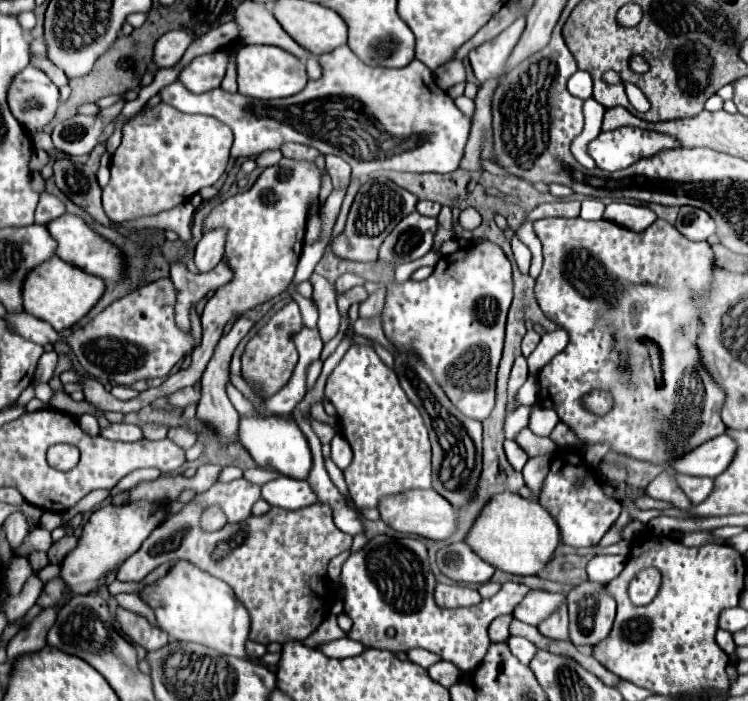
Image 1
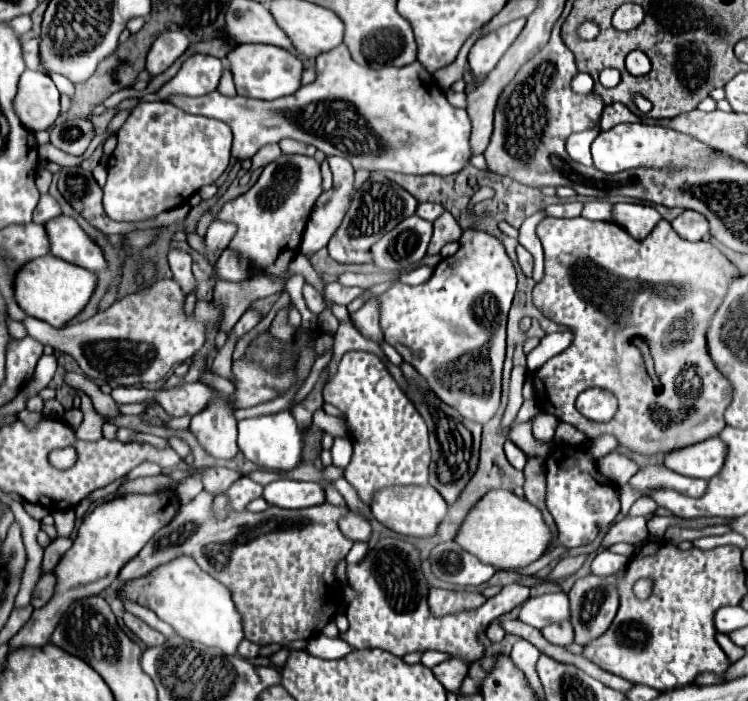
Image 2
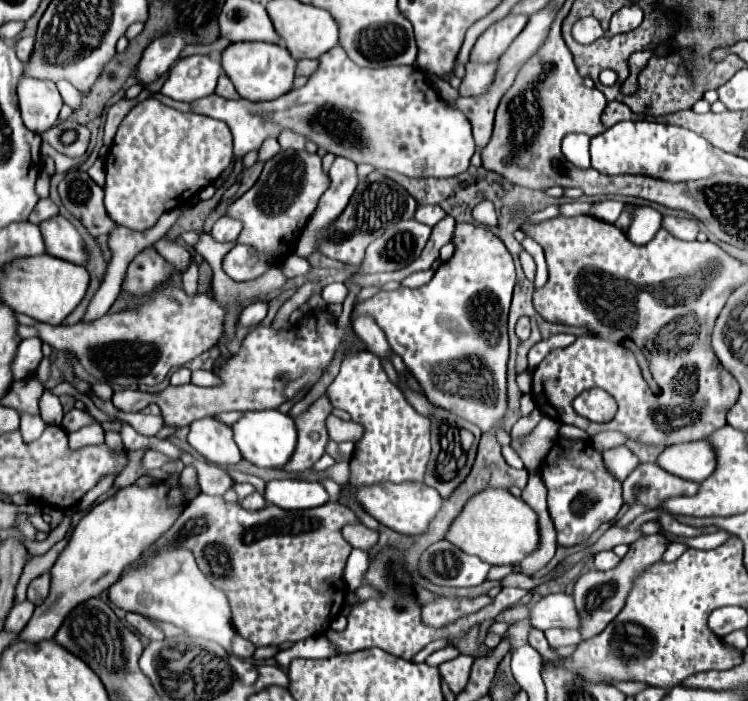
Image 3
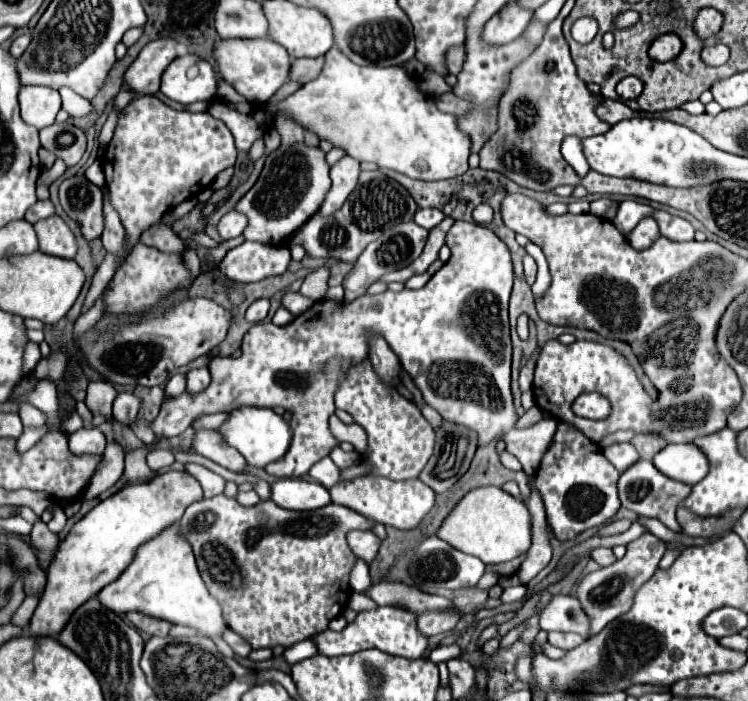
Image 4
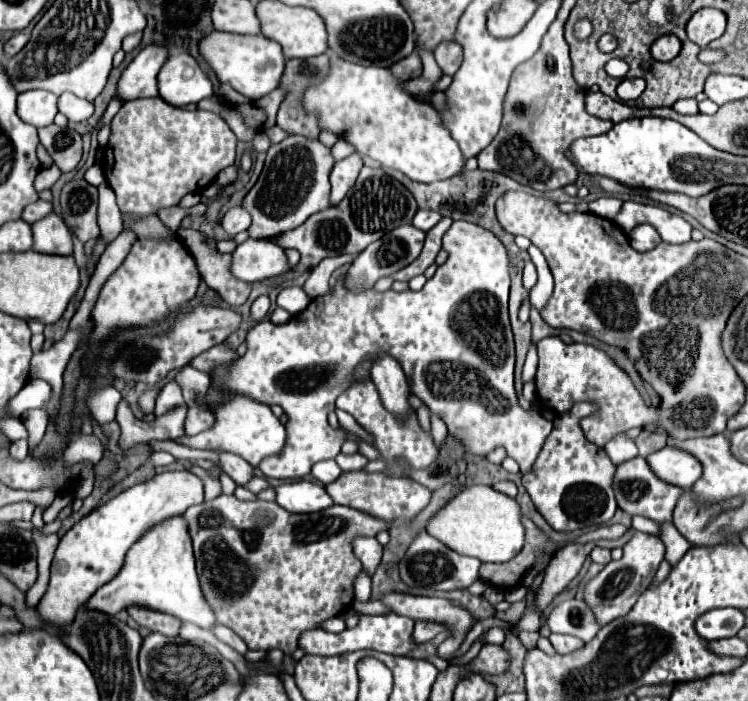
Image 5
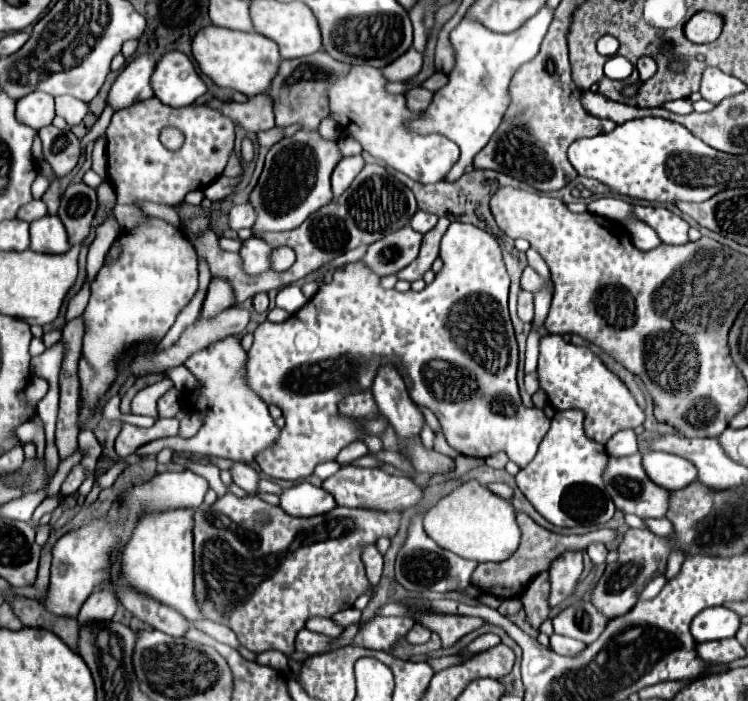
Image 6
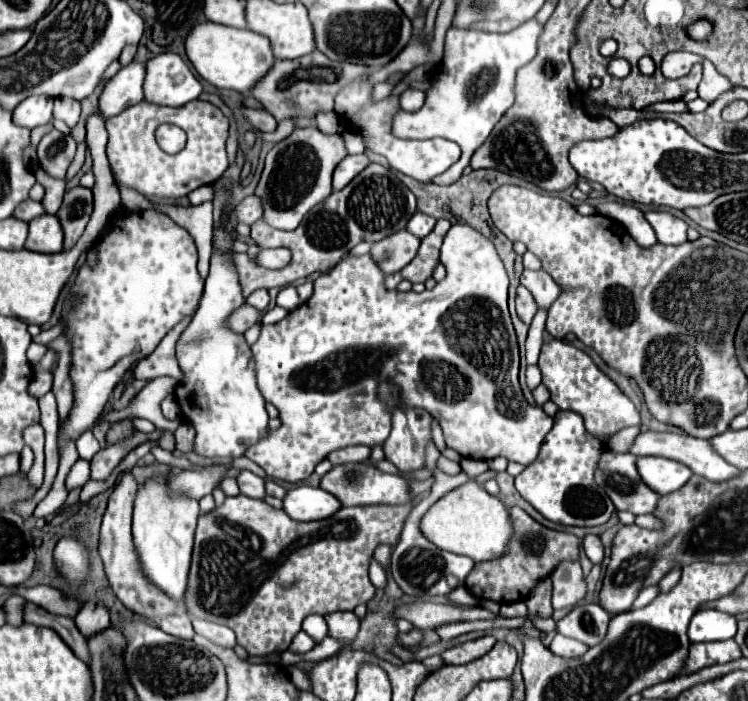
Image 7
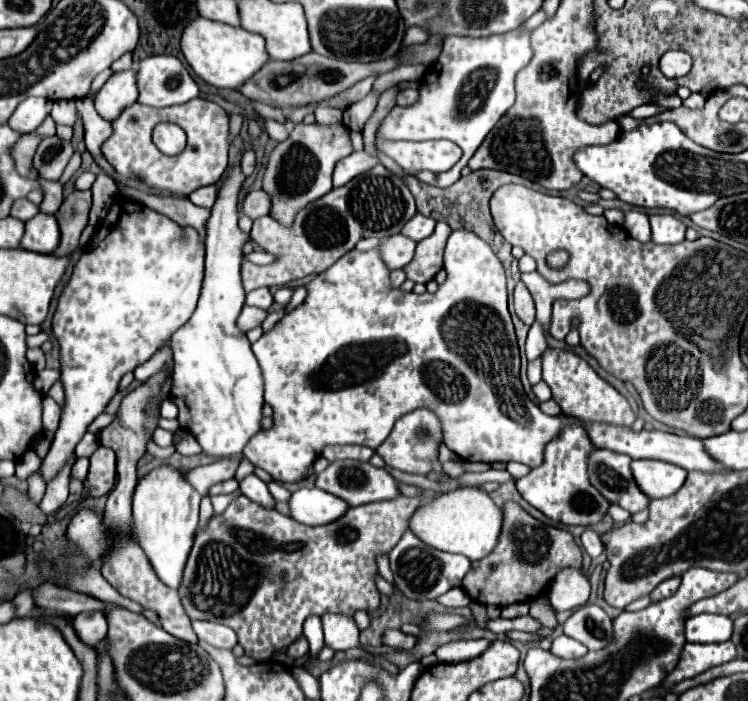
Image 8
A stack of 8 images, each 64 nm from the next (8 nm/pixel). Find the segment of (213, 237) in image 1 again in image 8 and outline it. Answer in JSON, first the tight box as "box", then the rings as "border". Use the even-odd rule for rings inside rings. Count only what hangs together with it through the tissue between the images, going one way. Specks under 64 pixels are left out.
{"box":[242,190,270,220],"border":[[[252,190],[246,198],[244,198],[244,206],[242,212],[246,216],[250,216],[252,220],[256,220],[258,216],[264,216],[270,212],[270,200],[268,200],[268,192],[264,190]]]}

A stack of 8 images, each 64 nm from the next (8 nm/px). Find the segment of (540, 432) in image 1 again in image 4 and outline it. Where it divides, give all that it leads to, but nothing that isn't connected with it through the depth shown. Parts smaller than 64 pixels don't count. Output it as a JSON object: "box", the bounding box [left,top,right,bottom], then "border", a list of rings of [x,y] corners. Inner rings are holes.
{"box":[150,222,556,478],"border":[[[454,222],[446,234],[446,246],[452,252],[450,260],[420,290],[404,288],[402,292],[390,290],[376,296],[364,294],[352,302],[334,302],[324,298],[314,302],[312,308],[296,316],[286,326],[274,326],[272,322],[254,324],[244,336],[240,358],[216,356],[210,362],[212,382],[204,392],[196,396],[184,392],[178,398],[168,398],[162,402],[160,414],[150,422],[152,432],[158,438],[174,438],[180,436],[192,424],[192,420],[202,414],[230,412],[240,406],[282,406],[292,414],[292,444],[284,454],[284,460],[268,464],[266,472],[276,478],[300,478],[338,446],[338,440],[328,428],[328,418],[334,412],[334,392],[344,380],[348,368],[362,364],[368,358],[370,338],[378,334],[384,336],[398,358],[414,358],[418,362],[414,384],[422,392],[428,406],[436,408],[444,420],[474,430],[478,434],[478,446],[484,446],[496,438],[504,440],[506,450],[516,456],[522,464],[522,470],[532,476],[540,464],[540,458],[552,442],[556,420],[542,418],[526,428],[518,428],[514,420],[511,390],[512,341],[508,316],[514,270],[508,246],[492,230],[476,222]]]}

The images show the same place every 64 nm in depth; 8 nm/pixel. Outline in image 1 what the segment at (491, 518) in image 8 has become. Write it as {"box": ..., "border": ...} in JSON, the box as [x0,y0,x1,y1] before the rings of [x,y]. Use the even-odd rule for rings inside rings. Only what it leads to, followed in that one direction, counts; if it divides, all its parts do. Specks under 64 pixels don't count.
{"box":[464,492,560,576],"border":[[[500,492],[480,510],[464,542],[494,568],[528,576],[538,574],[550,562],[552,552],[560,544],[560,530],[554,518],[536,500],[512,492]]]}

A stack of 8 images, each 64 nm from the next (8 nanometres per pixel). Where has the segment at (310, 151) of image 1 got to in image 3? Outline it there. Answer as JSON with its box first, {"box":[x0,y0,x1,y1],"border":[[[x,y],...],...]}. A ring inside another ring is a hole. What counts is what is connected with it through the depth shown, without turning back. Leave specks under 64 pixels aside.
{"box":[278,132,314,150],"border":[[[280,132],[278,142],[284,150],[314,150],[314,144],[304,136],[296,136],[296,132]]]}

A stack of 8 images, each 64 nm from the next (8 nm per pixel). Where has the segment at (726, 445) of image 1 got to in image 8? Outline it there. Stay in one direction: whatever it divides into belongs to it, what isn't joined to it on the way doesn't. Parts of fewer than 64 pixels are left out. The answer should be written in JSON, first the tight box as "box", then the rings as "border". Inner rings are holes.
{"box":[632,460,686,500],"border":[[[632,460],[632,476],[650,500],[678,492],[686,480],[686,470],[660,460]]]}

